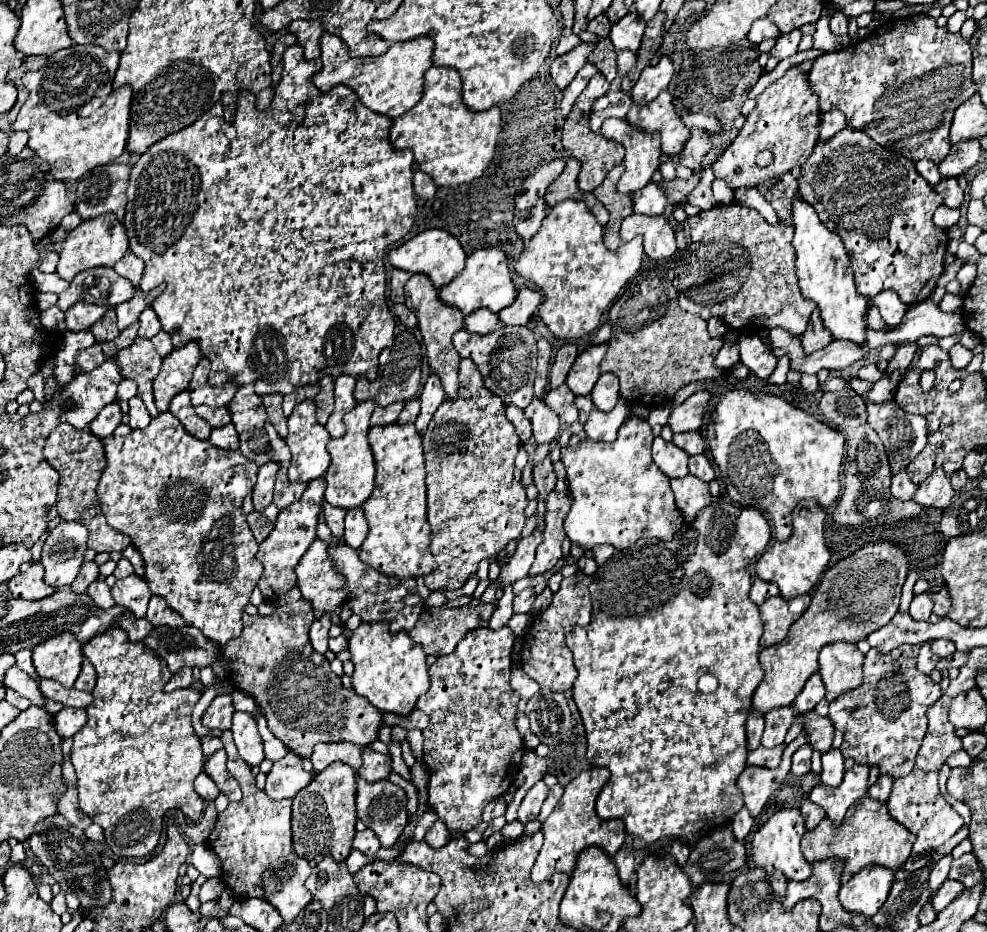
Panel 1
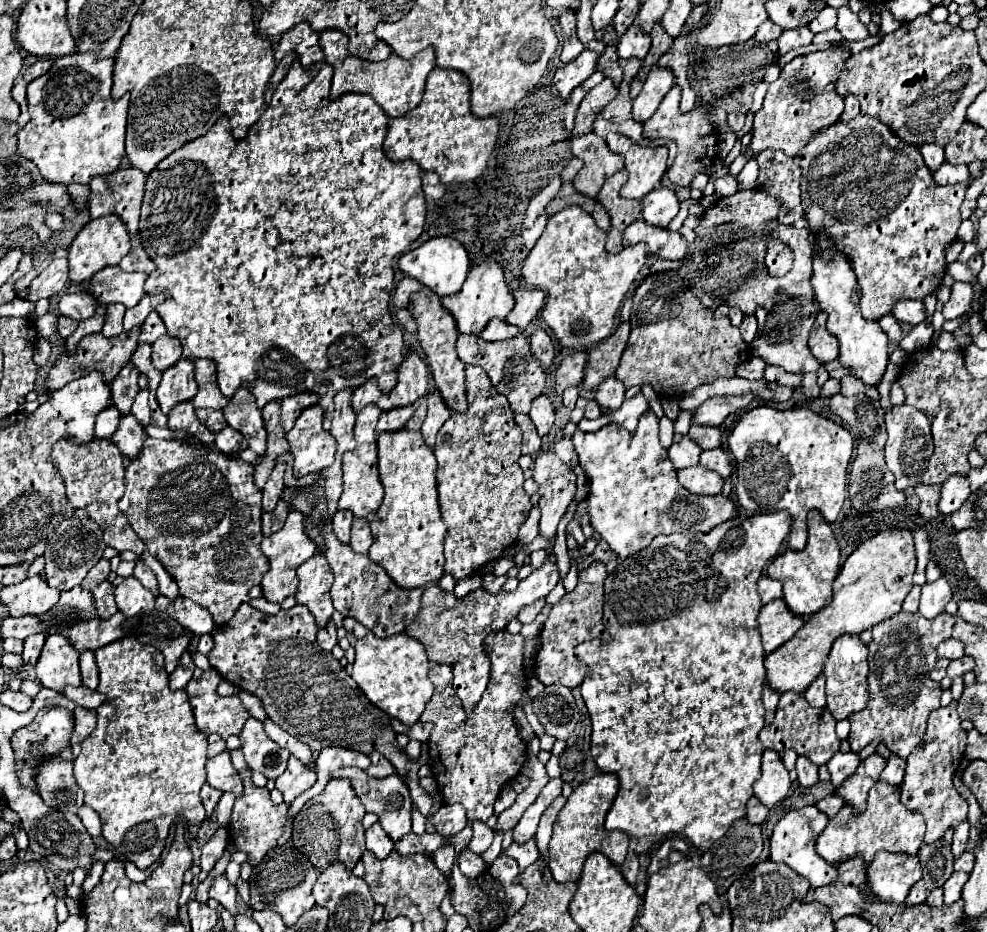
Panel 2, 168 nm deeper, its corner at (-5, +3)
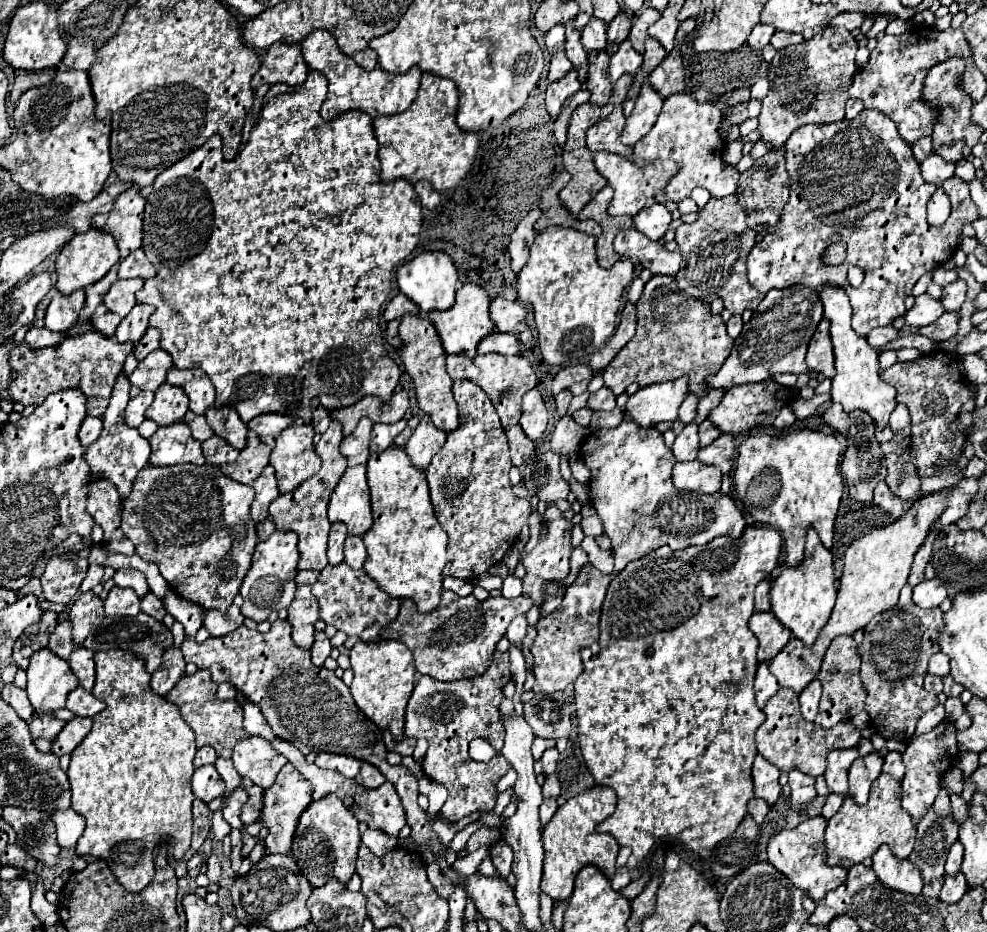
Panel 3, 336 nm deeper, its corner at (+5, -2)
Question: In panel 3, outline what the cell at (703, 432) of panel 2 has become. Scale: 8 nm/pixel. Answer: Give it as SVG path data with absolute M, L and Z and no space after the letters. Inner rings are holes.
M705 420L701 426L699 426L699 438L701 438L701 446L707 446L711 442L715 442L717 438L721 436L719 428L715 428L709 420Z

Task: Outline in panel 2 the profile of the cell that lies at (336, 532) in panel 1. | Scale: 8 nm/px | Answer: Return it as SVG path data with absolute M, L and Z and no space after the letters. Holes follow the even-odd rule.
M337 511L333 515L333 533L339 541L343 543L349 543L349 529L351 529L351 523L353 523L353 513L349 511Z

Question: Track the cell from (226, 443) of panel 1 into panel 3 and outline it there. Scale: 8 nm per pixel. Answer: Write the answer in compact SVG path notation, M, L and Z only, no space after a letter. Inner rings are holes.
M209 438L207 442L203 442L203 456L209 464L233 464L239 456L239 450L235 450L233 446L227 446L227 442L223 442L223 438Z

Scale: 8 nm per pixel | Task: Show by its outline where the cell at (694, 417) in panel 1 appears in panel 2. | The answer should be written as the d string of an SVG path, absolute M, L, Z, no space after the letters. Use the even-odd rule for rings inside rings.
M717 395L707 399L703 405L699 405L693 411L691 417L691 425L721 425L727 415L731 413L739 413L743 411L755 397L753 395L745 395L745 397L733 397L733 395Z

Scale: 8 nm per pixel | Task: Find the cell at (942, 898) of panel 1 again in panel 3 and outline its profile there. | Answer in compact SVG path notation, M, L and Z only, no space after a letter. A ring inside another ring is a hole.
M955 874L955 876L947 876L945 878L945 884L941 888L941 900L943 902L949 902L949 904L955 904L963 898L963 894L969 890L967 886L967 880L965 880L965 874Z

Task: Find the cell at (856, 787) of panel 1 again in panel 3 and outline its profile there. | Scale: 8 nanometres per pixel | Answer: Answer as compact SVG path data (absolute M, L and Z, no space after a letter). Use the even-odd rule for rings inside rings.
M873 750L863 758L857 758L849 768L849 794L855 796L857 804L865 804L873 780L881 774L883 754Z

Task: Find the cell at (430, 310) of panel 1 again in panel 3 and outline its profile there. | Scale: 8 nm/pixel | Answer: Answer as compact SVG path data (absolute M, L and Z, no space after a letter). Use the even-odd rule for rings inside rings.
M407 314L407 318L401 318L399 338L403 340L401 362L405 364L405 370L413 380L419 408L425 414L431 416L435 428L439 428L443 432L453 432L459 426L459 414L457 414L457 404L455 404L453 394L451 394L453 380L451 380L451 376L447 374L447 368L445 368L447 354L441 348L439 336L435 334L435 328L431 326L429 320L425 320L421 316Z

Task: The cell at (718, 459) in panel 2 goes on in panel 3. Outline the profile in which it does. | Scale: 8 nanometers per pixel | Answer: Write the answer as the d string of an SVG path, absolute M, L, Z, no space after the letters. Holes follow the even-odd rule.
M723 434L713 444L701 448L697 460L707 462L707 464L713 464L721 472L727 474L731 470L731 466L735 464L735 458L737 458L737 446L735 446L733 440L735 440L733 434Z

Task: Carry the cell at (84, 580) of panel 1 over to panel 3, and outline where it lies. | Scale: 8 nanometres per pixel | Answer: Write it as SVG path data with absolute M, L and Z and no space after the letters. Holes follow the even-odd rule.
M89 566L83 582L81 582L81 592L89 592L93 590L103 578L103 566Z

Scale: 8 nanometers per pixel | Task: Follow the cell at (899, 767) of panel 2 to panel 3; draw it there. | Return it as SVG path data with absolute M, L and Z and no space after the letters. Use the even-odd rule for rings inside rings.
M889 752L885 756L885 764L883 764L883 772L885 774L891 774L893 778L901 780L905 776L905 766L903 766L903 760L901 760L901 752Z

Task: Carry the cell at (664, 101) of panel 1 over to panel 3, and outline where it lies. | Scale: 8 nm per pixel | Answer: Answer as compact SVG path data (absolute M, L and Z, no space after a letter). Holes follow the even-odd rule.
M685 92L671 94L669 98L665 98L659 120L655 122L647 138L635 144L633 162L639 168L643 168L655 160L673 158L679 164L679 174L677 178L671 178L671 182L665 188L667 198L673 202L681 202L683 198L689 198L691 190L697 186L709 190L711 196L715 198L731 196L735 194L737 188L739 170L737 166L729 166L723 162L725 140L721 138L721 120L723 120L723 112L713 102L699 104Z

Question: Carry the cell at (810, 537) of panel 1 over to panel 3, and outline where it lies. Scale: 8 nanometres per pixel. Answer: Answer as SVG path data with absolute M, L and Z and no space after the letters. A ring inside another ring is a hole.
M811 528L807 534L805 558L795 568L785 568L781 576L771 584L771 610L777 620L787 626L795 638L799 638L805 646L813 646L819 630L827 624L833 604L835 604L837 588L833 574L833 554L821 544L817 532Z

